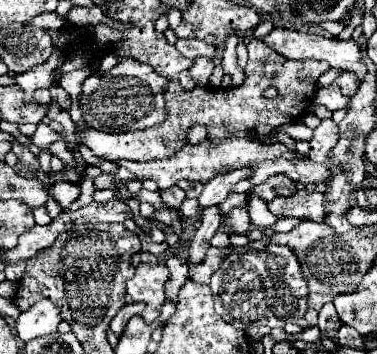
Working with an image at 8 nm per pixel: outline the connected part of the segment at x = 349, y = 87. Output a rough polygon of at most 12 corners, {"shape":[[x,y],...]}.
{"shape":[[341,71],[335,83],[343,95],[353,95],[359,79],[353,71]]}

